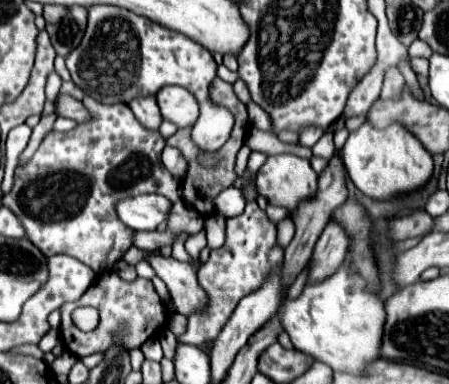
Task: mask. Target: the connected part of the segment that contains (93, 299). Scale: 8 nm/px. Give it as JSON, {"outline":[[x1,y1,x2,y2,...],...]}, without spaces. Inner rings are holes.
{"outline":[[103,271,97,277,97,283,91,285,77,303,65,303,59,307,59,311,61,311,63,345,69,353,73,353,77,357,105,351,113,345,119,345,125,349,135,349,135,347,141,347,147,339,151,339,151,333,153,333,153,337,163,335,163,331,167,327,167,311,165,311,161,297,157,295,153,283,149,279,141,279,141,277,137,277,135,281,123,281,115,271],[77,307,95,307,101,317,99,327,93,331,81,331,71,319,71,313]]}

